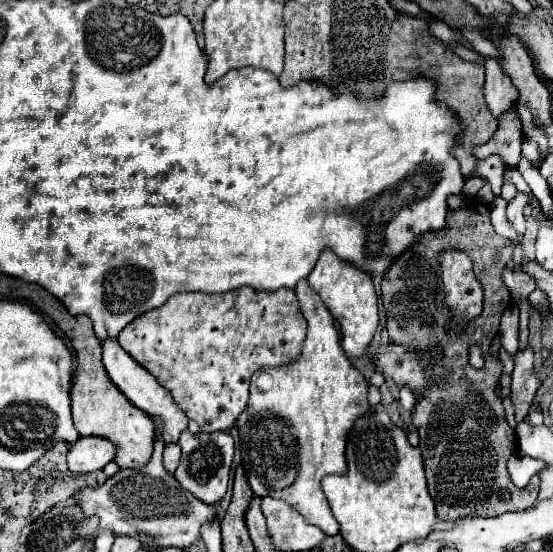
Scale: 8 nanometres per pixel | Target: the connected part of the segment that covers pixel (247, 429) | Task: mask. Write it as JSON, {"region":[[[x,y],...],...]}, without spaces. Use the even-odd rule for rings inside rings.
{"region":[[[306,280],[294,288],[308,320],[308,334],[298,362],[280,368],[264,368],[252,376],[250,400],[238,418],[242,464],[256,496],[272,496],[288,502],[308,524],[320,526],[326,536],[340,532],[320,480],[328,474],[346,474],[346,440],[352,422],[370,410],[368,382],[346,358],[334,320],[320,296]],[[282,454],[296,456],[296,478],[288,488],[272,490],[260,476],[282,472]]]}

